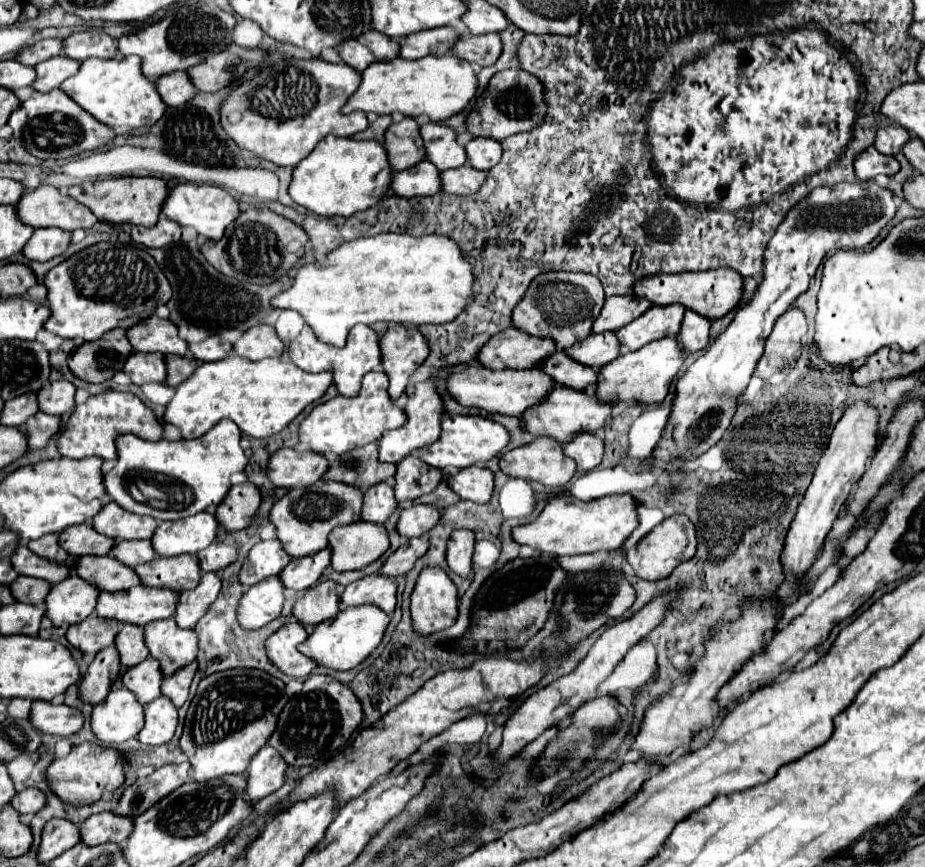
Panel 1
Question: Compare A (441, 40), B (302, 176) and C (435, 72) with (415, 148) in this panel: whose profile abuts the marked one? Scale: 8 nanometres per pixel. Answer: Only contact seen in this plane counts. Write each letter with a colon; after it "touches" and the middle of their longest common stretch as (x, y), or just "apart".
A: apart
B: touches (387, 157)
C: touches (406, 116)

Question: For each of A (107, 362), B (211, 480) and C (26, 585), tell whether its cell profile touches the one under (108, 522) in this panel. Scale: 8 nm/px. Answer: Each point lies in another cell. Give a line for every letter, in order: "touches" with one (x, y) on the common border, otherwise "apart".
A: apart
B: touches (128, 511)
C: apart

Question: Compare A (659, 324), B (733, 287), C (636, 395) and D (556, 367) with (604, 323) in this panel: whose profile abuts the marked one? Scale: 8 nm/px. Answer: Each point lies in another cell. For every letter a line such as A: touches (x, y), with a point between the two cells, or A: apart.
A: touches (633, 319)
B: touches (642, 299)
C: apart
D: apart

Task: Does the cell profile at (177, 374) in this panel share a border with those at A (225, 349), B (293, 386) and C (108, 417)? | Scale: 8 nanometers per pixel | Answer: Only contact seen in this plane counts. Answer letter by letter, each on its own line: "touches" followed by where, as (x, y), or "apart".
A: touches (193, 357)
B: touches (187, 377)
C: apart

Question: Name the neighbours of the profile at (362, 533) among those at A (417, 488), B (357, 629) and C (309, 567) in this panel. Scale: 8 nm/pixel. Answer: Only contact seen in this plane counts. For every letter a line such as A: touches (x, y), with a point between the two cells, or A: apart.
A: apart
B: apart
C: touches (330, 556)

